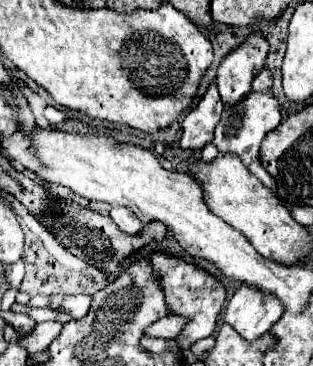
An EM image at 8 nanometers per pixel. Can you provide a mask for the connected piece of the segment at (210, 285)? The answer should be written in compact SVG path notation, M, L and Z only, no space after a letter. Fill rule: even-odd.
M145 247L145 251L151 253L149 259L157 271L159 281L165 287L167 305L169 305L171 313L183 315L189 319L187 327L179 333L179 347L189 349L195 341L213 335L215 325L217 325L217 315L221 313L221 307L223 307L225 297L227 297L225 285L217 277L213 277L211 273L203 271L199 265L189 263L177 255L167 255L167 253L163 253L159 249L151 249L151 247Z

